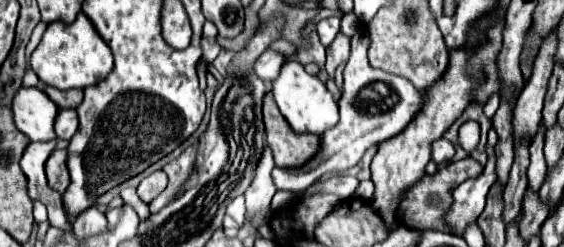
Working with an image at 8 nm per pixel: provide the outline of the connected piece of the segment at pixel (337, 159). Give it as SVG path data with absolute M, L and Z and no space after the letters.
M356 31L352 37L352 53L344 69L344 85L338 105L340 105L338 125L320 137L320 149L308 163L292 169L282 167L272 169L276 189L300 193L302 189L310 187L328 173L342 173L358 165L368 147L398 135L410 123L410 119L422 107L422 95L404 77L390 75L380 69L370 69L366 57L366 37L362 37L362 33Z

